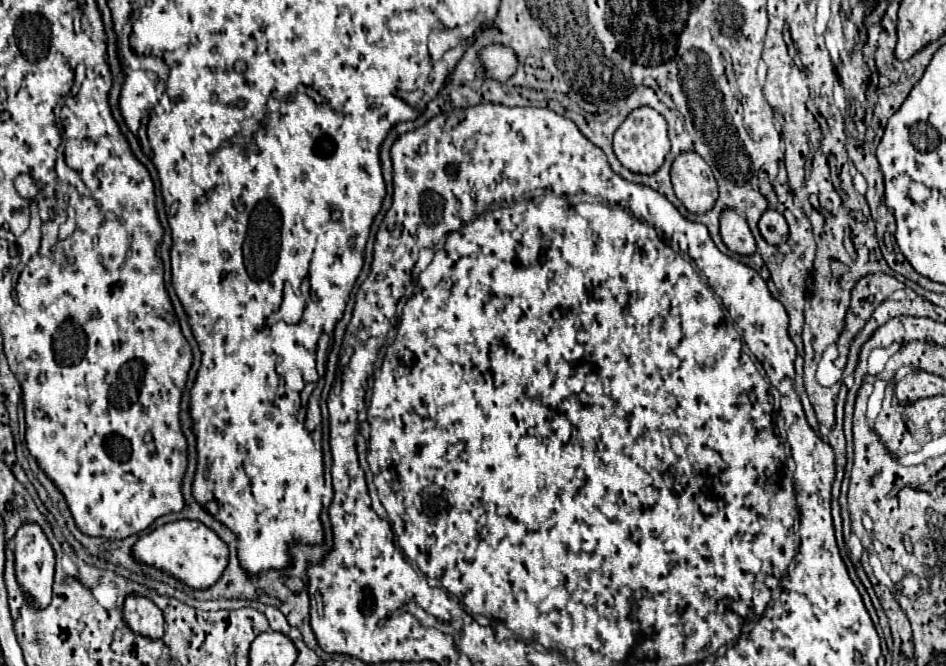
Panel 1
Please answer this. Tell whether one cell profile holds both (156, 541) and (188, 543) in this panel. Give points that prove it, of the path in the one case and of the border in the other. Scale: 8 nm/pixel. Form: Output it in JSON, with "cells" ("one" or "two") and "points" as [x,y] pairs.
{"cells":"one","points":[[172,546]]}

